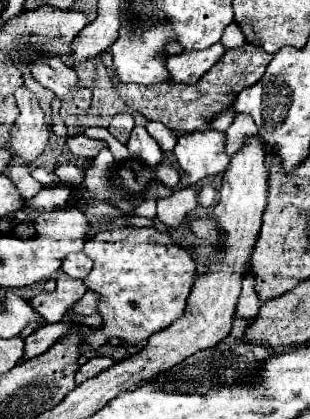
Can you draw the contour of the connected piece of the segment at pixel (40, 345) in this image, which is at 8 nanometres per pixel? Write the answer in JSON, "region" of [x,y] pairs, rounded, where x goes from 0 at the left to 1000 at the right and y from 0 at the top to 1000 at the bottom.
{"region":[[[165,771],[165,776],[139,776],[139,785],[106,790],[87,809],[81,809],[81,838],[61,866],[81,866],[87,857],[106,857],[113,847],[145,842],[177,814],[190,814],[203,800],[242,790],[242,780],[223,780],[216,771]]]}

